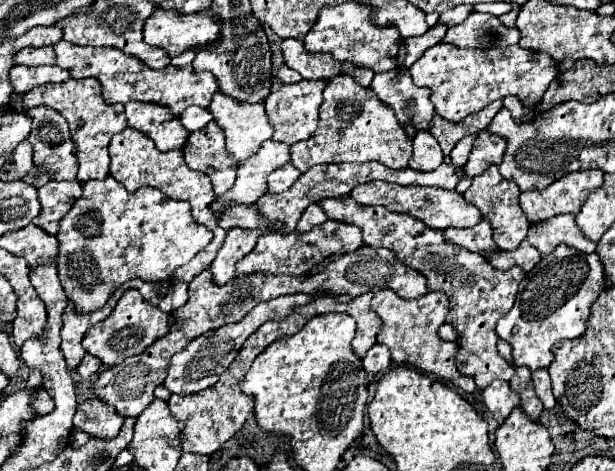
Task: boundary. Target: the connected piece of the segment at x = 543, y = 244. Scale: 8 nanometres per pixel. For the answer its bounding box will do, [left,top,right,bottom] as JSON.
[527,214,595,254]

